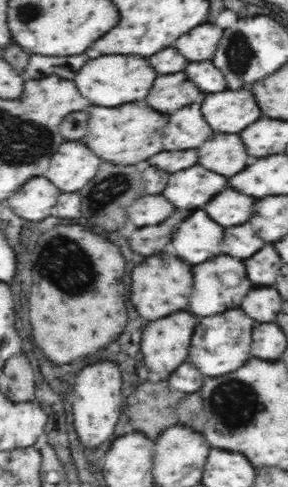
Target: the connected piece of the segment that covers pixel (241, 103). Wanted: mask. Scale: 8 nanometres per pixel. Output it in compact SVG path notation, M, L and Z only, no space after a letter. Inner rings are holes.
M225 90L207 94L201 112L215 132L239 134L259 118L259 106L255 104L255 98L249 90Z

